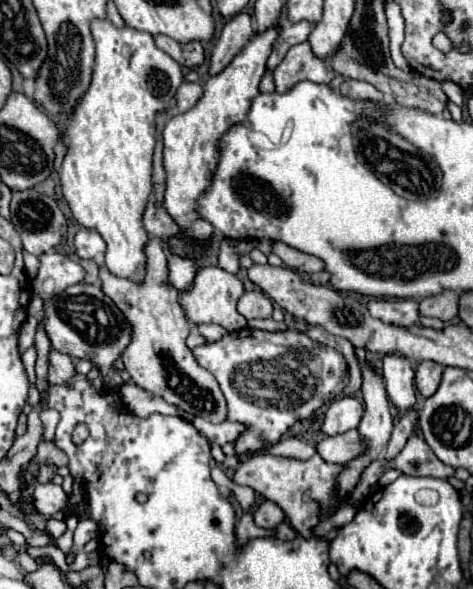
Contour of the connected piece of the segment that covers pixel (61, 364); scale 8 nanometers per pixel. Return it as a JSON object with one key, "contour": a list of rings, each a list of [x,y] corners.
{"contour":[[[50,351],[50,369],[48,369],[48,379],[54,385],[66,385],[72,377],[76,375],[74,363],[68,355],[62,355],[58,351]]]}

